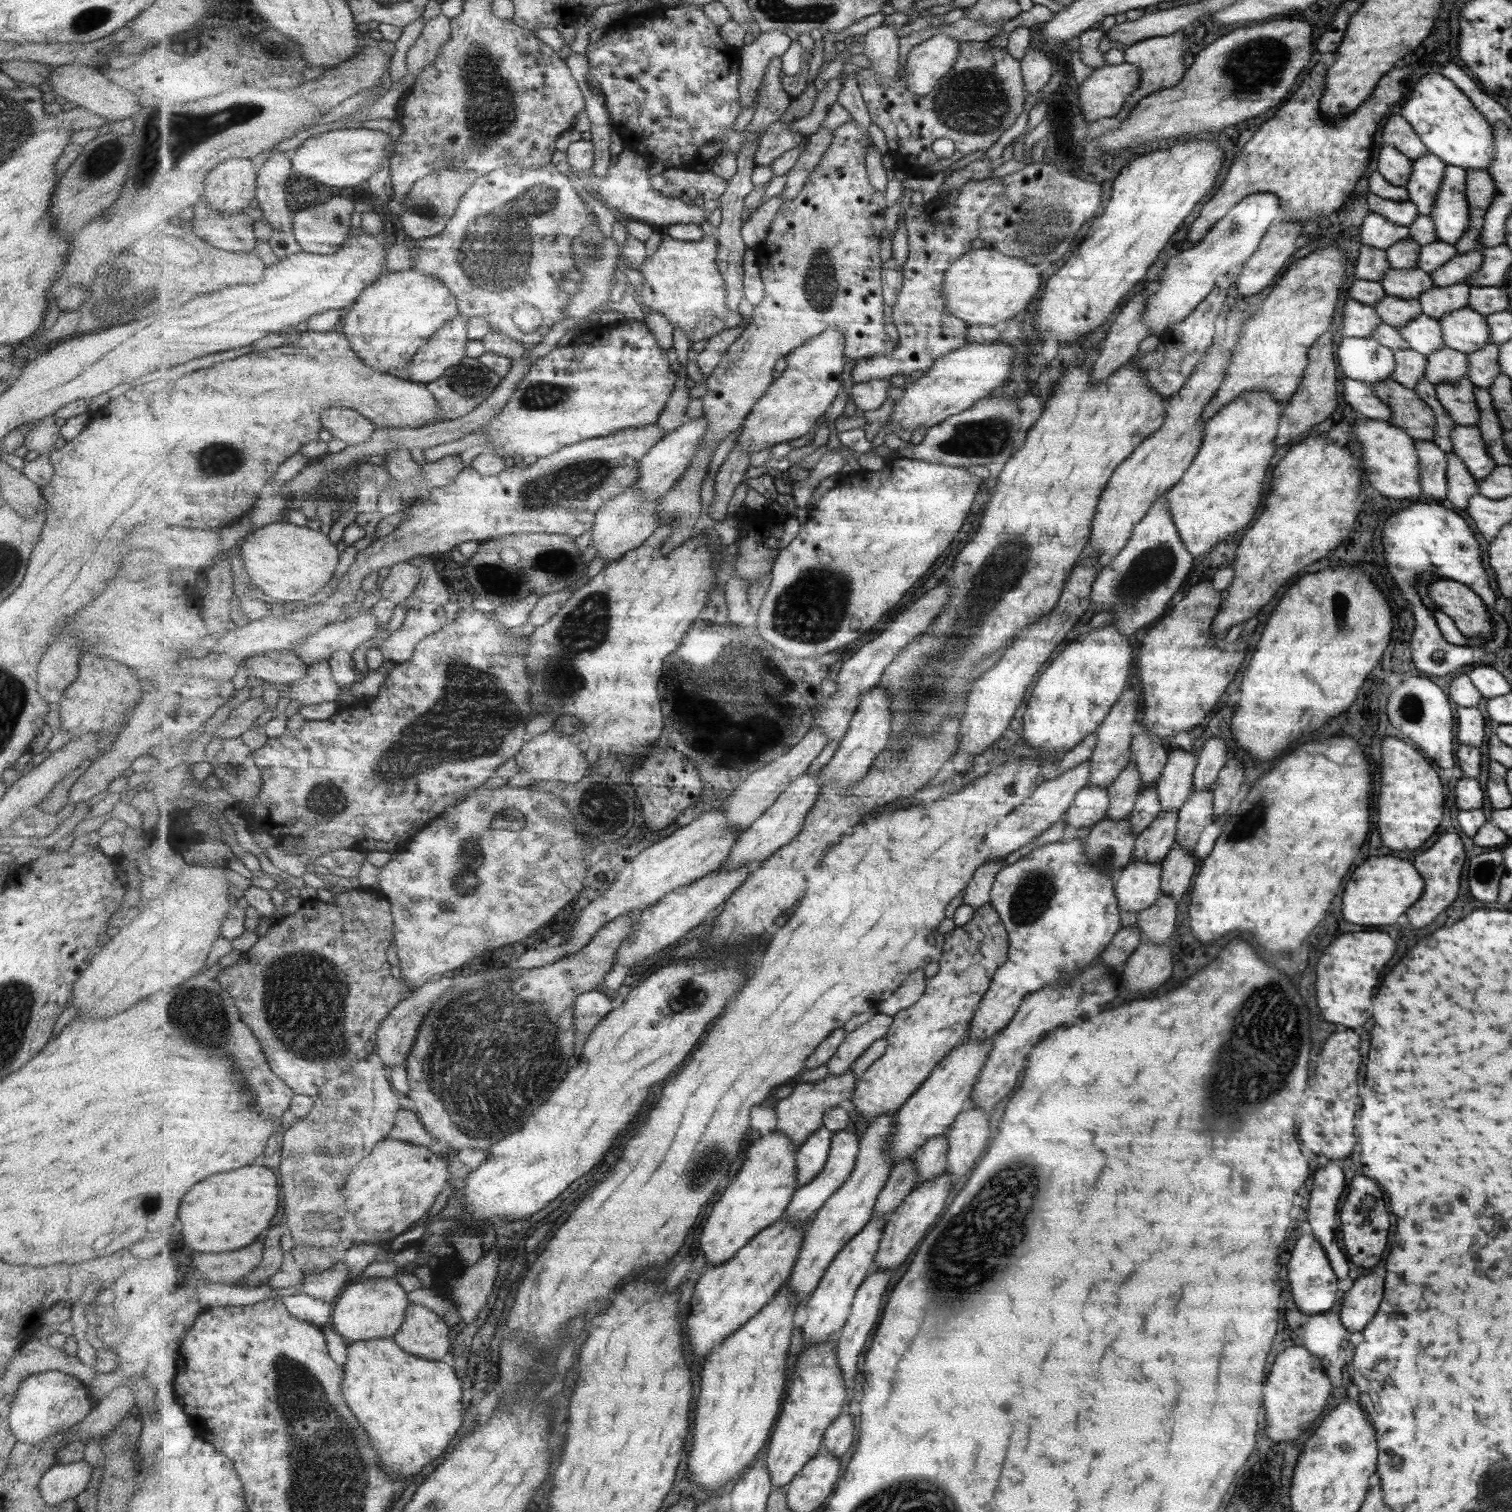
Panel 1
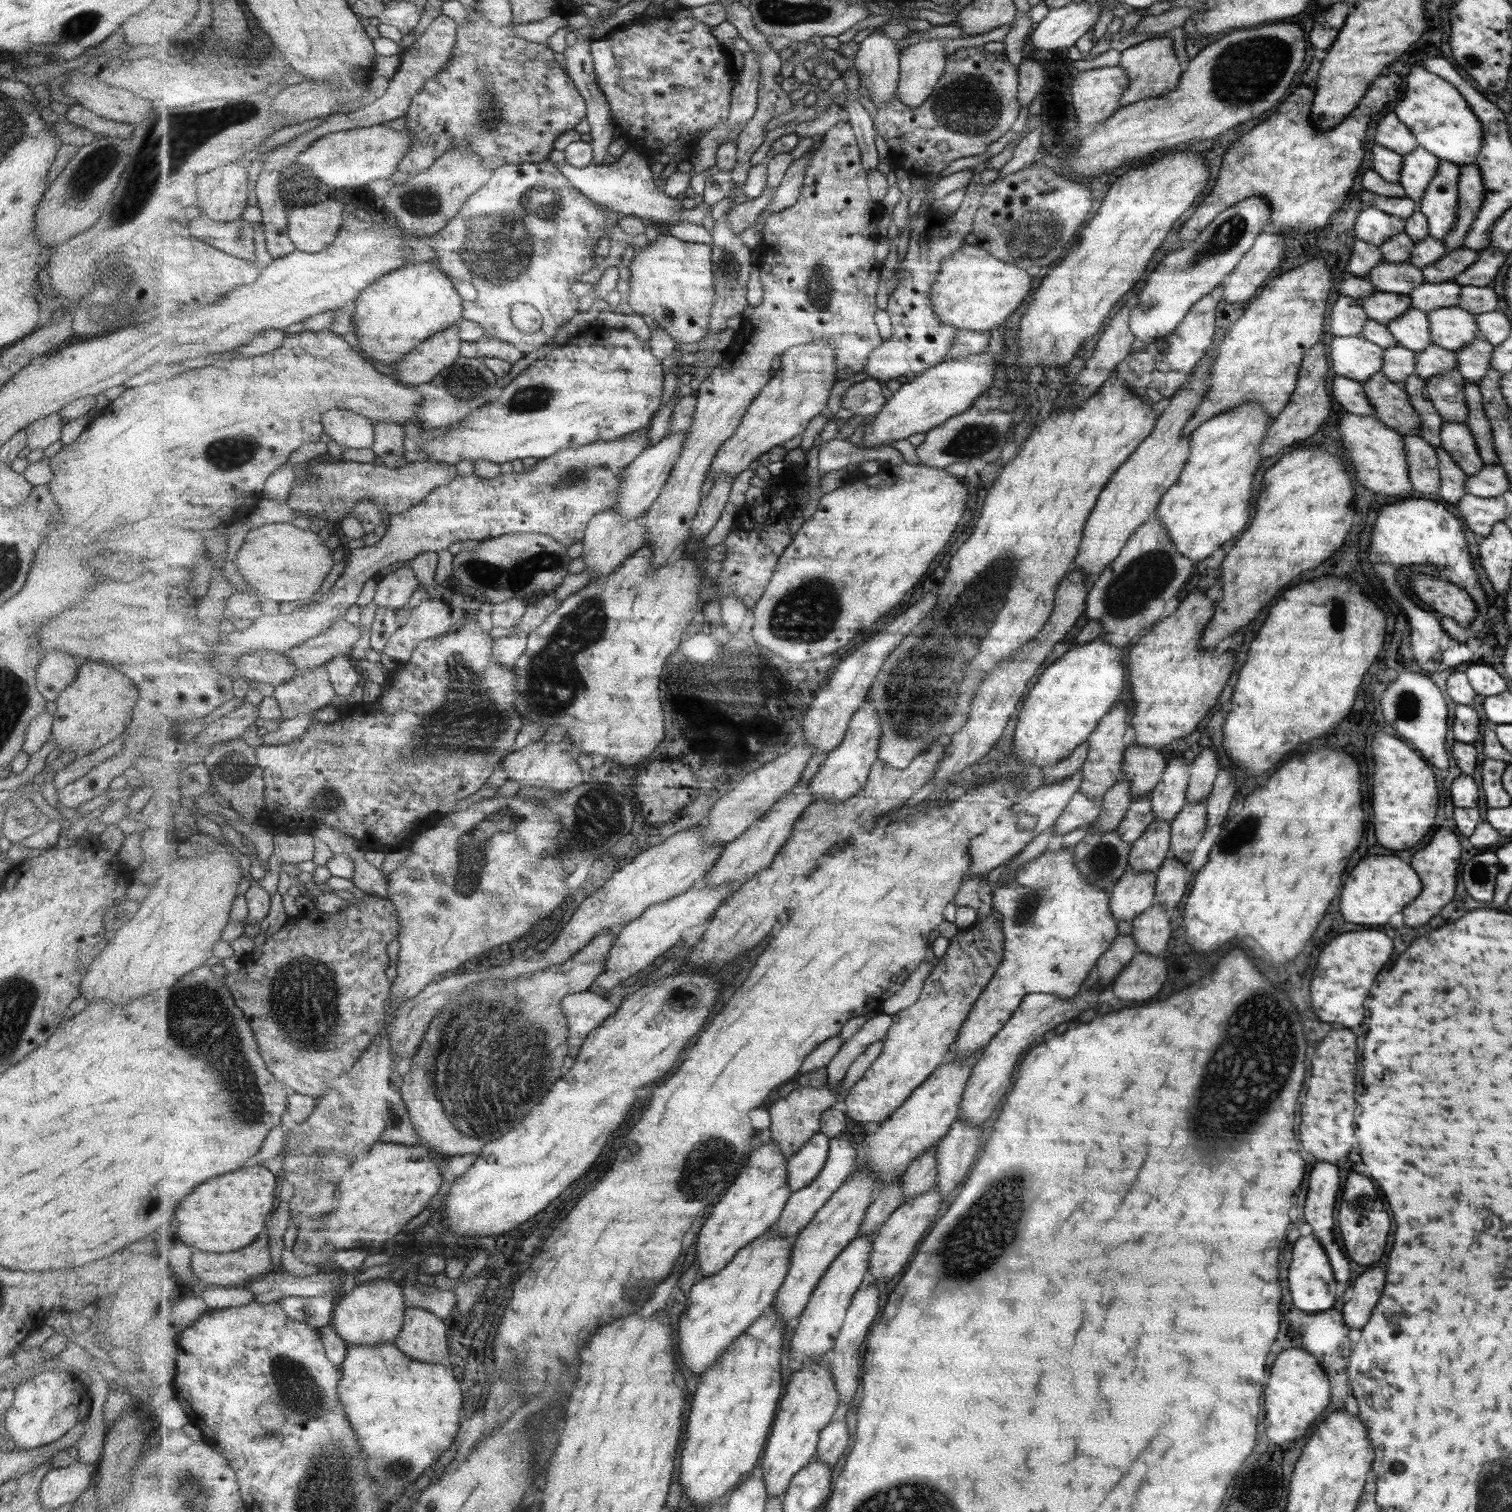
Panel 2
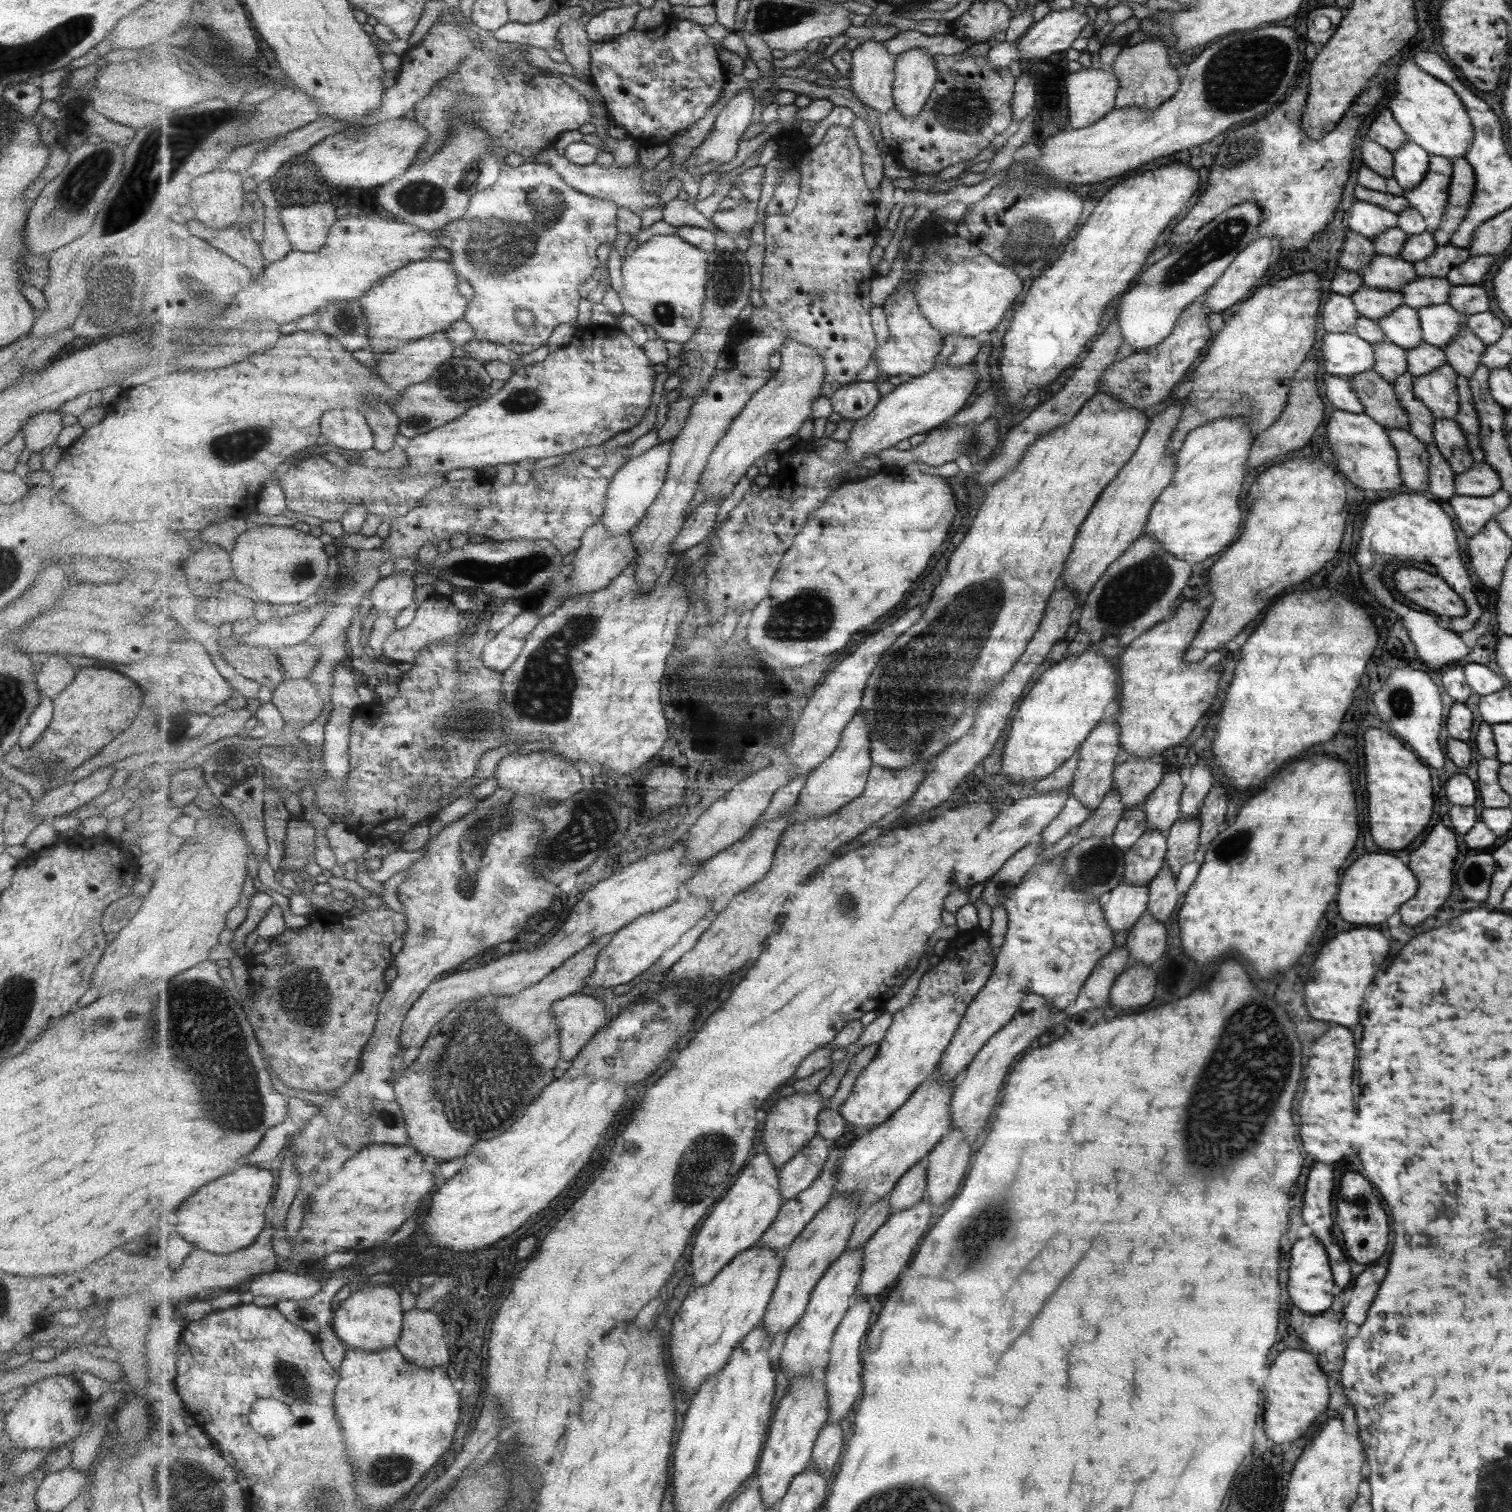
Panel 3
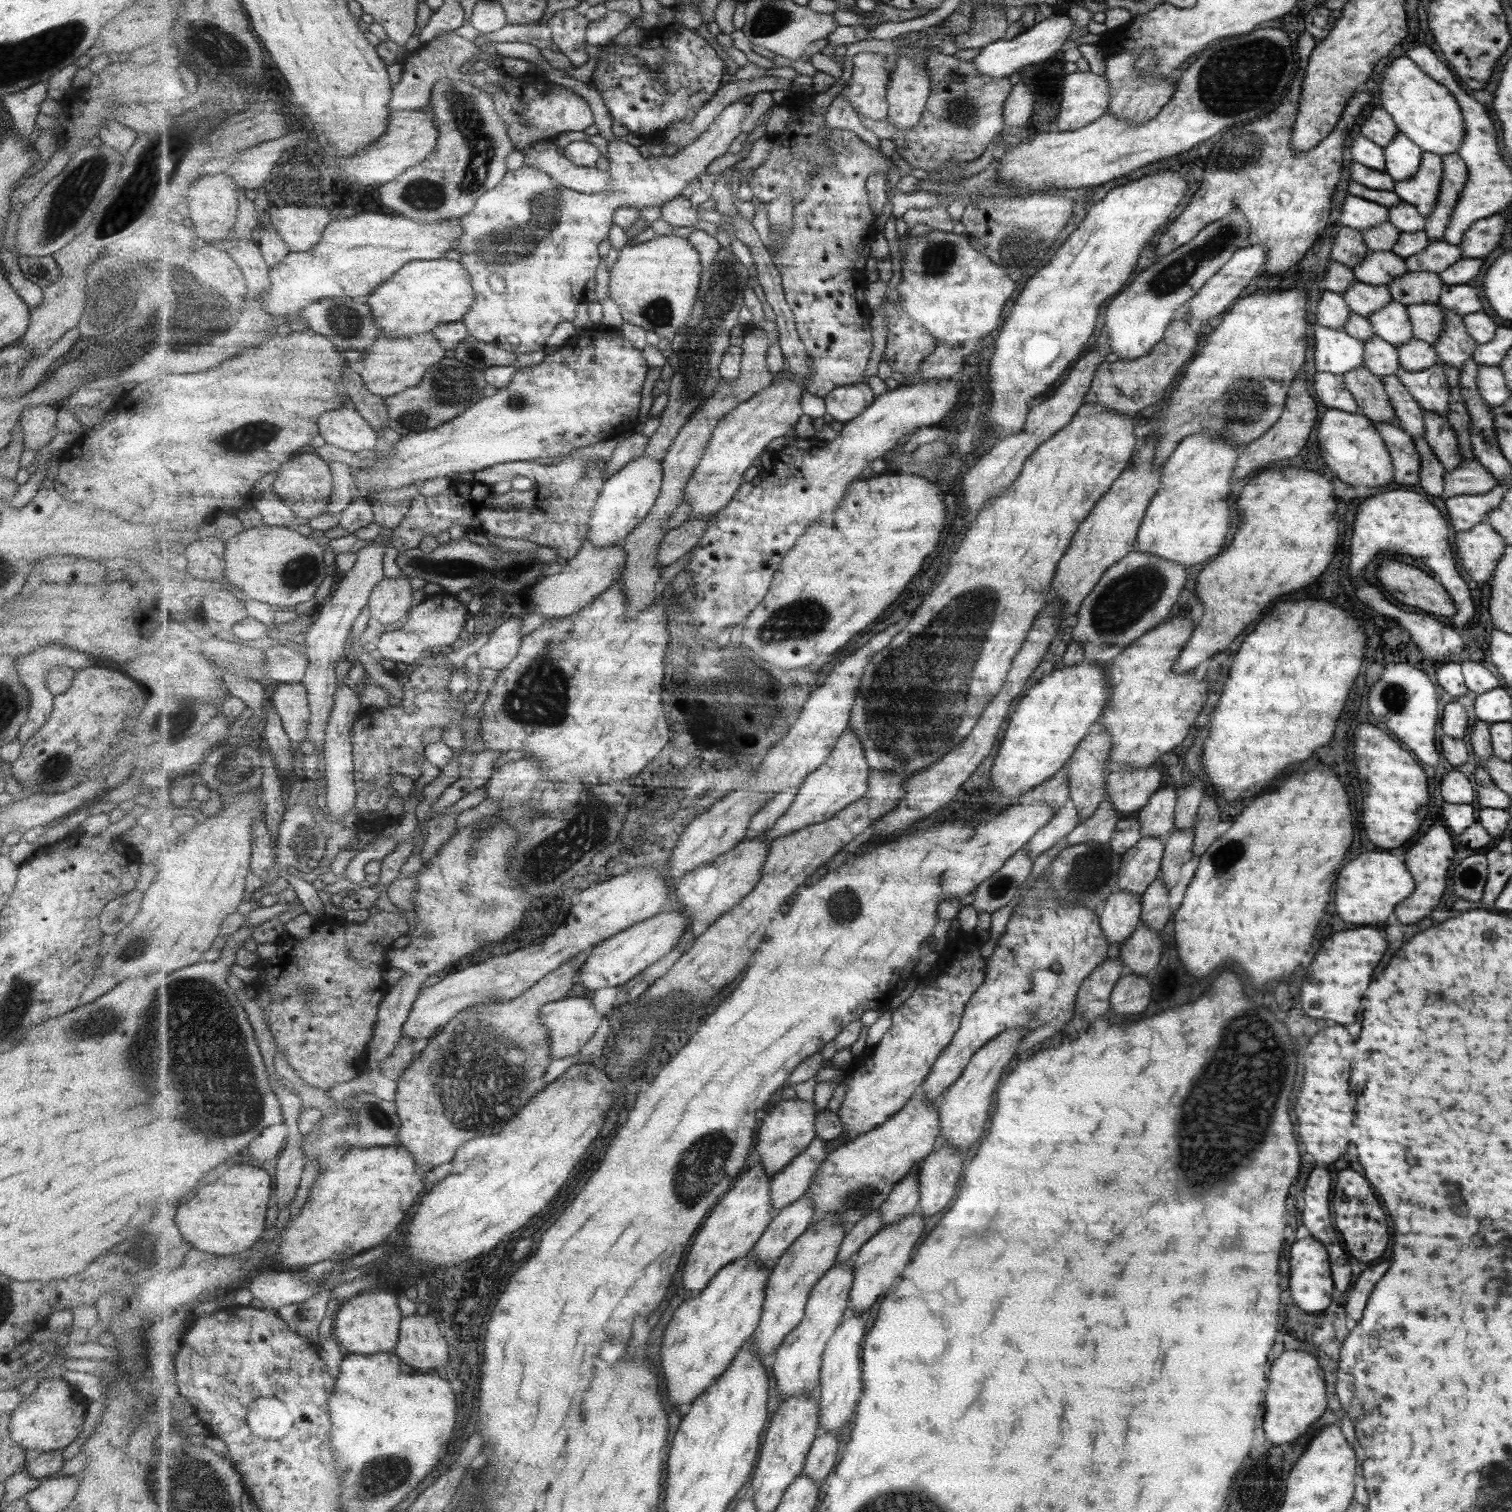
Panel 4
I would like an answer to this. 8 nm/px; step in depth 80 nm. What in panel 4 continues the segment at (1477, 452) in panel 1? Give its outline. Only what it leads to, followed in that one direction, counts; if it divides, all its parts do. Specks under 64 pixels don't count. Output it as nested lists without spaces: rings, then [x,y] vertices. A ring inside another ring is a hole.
[[[1424,411],[1425,442],[1430,444],[1433,454],[1446,472],[1455,470],[1464,458],[1459,450],[1459,442],[1448,420],[1442,415]]]

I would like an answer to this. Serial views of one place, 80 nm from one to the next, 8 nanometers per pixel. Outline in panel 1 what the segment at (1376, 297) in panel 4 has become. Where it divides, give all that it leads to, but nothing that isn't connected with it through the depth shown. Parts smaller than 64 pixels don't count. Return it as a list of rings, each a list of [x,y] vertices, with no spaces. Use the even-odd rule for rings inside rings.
[[[1386,295],[1374,304],[1373,308],[1383,323],[1396,329],[1403,328],[1408,322],[1422,314],[1422,307],[1418,300],[1397,298],[1395,295]]]

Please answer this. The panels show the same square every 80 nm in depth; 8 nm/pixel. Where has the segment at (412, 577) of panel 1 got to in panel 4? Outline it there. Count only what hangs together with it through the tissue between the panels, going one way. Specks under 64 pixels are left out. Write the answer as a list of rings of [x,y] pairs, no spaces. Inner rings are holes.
[[[407,576],[386,578],[374,590],[368,602],[372,618],[379,623],[395,624],[407,616],[413,606],[413,588]]]

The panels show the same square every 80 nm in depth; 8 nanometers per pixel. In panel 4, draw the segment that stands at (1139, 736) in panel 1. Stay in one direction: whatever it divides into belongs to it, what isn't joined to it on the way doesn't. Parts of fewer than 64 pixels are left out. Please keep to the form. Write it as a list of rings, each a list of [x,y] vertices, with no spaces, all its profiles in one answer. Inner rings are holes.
[[[1156,765],[1123,767],[1106,776],[1105,800],[1114,804],[1120,818],[1135,815],[1159,787],[1161,774]]]

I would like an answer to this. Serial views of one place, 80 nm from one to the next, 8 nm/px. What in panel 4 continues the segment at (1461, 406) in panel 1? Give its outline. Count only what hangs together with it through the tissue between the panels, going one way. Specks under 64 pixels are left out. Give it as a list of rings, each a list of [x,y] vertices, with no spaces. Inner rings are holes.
[[[1435,364],[1417,372],[1407,372],[1400,367],[1395,375],[1423,411],[1443,417],[1448,415],[1450,394],[1446,374],[1441,365]]]

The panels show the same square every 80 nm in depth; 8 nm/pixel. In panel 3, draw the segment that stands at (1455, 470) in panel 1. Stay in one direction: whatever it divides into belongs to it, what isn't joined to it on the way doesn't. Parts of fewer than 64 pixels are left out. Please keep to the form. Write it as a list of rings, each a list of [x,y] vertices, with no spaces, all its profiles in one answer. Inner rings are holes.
[[[1423,442],[1423,444],[1430,455],[1430,488],[1427,492],[1434,499],[1446,503],[1456,494],[1456,488],[1454,487],[1454,476],[1456,474],[1433,443]]]

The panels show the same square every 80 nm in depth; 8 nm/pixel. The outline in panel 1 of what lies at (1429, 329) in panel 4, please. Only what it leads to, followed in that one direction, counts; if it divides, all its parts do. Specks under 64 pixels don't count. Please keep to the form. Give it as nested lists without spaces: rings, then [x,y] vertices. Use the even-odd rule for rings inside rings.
[[[1467,306],[1448,312],[1437,321],[1442,326],[1443,342],[1451,350],[1471,354],[1490,342],[1486,318]]]

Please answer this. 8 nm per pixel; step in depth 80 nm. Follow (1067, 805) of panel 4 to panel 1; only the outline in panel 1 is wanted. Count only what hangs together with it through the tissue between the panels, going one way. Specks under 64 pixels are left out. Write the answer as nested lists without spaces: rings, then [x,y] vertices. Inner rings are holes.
[[[1086,785],[1075,793],[1074,801],[1063,816],[1072,831],[1078,827],[1099,824],[1106,818],[1108,796],[1106,788]]]

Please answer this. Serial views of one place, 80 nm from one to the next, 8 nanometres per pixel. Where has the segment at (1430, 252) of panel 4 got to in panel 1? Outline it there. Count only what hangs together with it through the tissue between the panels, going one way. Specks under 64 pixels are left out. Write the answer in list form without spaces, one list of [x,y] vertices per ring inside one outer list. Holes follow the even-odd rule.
[[[1472,250],[1454,256],[1449,262],[1434,270],[1430,277],[1434,281],[1434,286],[1439,288],[1452,284],[1465,284],[1468,276],[1475,274],[1481,265],[1482,253]]]

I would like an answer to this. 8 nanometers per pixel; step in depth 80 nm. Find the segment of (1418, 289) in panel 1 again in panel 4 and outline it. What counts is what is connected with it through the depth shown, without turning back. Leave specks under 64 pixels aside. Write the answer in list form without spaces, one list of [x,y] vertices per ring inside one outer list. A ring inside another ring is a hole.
[[[1392,251],[1369,252],[1357,265],[1351,268],[1355,280],[1367,283],[1369,286],[1381,286],[1391,284],[1392,280],[1399,278],[1408,272],[1404,259]]]

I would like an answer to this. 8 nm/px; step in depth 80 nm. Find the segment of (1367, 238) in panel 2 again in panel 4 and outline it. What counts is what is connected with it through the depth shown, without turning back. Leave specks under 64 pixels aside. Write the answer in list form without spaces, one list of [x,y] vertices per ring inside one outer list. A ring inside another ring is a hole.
[[[1347,194],[1340,210],[1339,220],[1342,226],[1353,228],[1360,233],[1369,230],[1378,222],[1387,222],[1388,210],[1380,204]]]

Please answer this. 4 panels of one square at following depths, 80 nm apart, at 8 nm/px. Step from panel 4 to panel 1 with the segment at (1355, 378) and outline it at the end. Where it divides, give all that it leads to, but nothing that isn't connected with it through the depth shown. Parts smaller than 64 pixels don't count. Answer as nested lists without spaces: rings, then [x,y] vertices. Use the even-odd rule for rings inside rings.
[[[1387,378],[1372,385],[1375,394],[1378,395],[1380,401],[1387,403],[1391,409],[1390,423],[1396,427],[1402,427],[1404,431],[1412,439],[1432,441],[1434,439],[1434,424],[1436,420],[1433,411],[1418,397],[1413,390],[1404,387],[1402,383],[1395,382],[1391,378]]]

